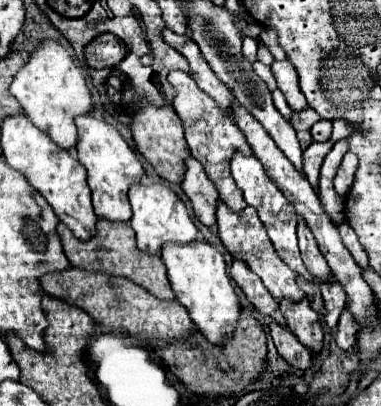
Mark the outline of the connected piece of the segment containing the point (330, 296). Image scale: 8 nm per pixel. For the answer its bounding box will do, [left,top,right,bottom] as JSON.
[320,277,346,329]

